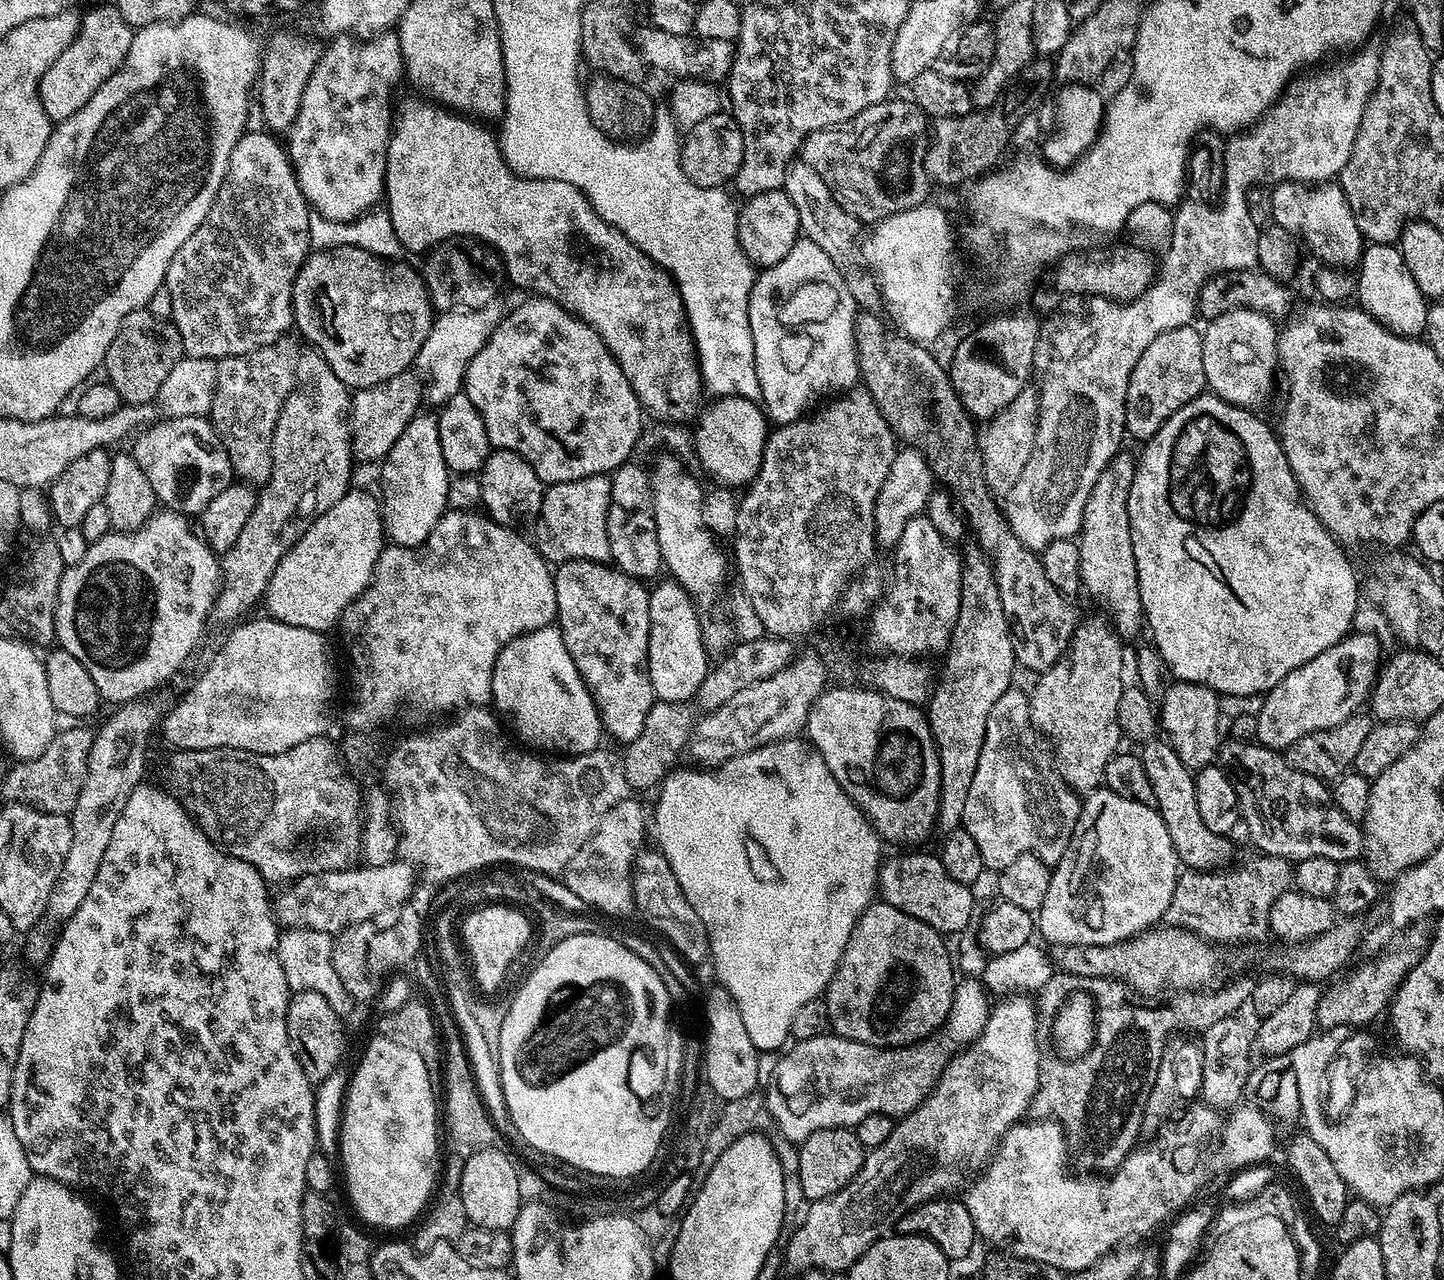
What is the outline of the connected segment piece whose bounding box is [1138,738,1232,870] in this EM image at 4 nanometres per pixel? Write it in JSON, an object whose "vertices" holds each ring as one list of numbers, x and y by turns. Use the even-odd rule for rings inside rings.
{"vertices":[[1153,738,1141,748,1144,749,1139,749,1139,758,1154,786,1154,807,1166,826,1166,834,1170,834,1177,861,1188,870,1223,869,1223,864,1232,856,1232,844,1227,835,1210,830,1206,822,1202,822,1202,814,1198,814,1196,777,1193,769,1185,766,1182,758,1174,754,1167,739]]}

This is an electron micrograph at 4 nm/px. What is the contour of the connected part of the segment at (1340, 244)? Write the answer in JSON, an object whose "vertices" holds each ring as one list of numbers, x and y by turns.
{"vertices":[[1324,182,1313,187,1312,195,1302,190,1302,204,1290,204,1282,208,1280,216,1273,216,1273,221,1288,232,1298,235,1303,243,1320,258,1327,267,1345,270,1355,267,1363,257,1364,239,1357,225,1357,220,1345,198,1343,189,1334,182]]}

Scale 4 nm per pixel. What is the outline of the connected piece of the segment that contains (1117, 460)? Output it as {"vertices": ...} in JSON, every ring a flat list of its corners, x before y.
{"vertices":[[1124,450,1117,451,1112,460,1098,474,1098,482,1094,482,1094,490,1090,490,1090,498,1086,498,1086,511,1088,520,1082,518,1082,526,1078,533,1078,545,1080,547,1080,583,1083,591,1088,591,1088,596,1096,604,1101,604,1108,611,1112,619,1110,628,1119,636,1121,641,1136,640,1140,631,1145,631,1144,607,1140,597,1138,586,1138,570,1134,562,1134,546,1130,542,1130,518,1128,517,1128,499,1130,498,1130,486,1136,477,1138,467,1137,457,1131,456]]}

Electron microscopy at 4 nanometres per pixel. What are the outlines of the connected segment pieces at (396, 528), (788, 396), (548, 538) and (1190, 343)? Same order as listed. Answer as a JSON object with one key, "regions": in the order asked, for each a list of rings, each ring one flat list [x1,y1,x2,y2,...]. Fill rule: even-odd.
{"regions":[[[419,413,399,436,382,464,382,519,387,537,406,548,420,545,447,511,451,473,441,444,439,415]],[[807,238,797,239,796,245,789,250,786,258,782,258,782,262,778,262,773,268,763,269,757,275,756,282,752,285,752,293,760,296,760,300,772,300,772,308,780,312,776,344,780,344,780,360,784,360,784,372,780,372,780,384,768,384,772,392,762,396,769,421,777,425,793,424,809,411,807,408,815,400,823,401,833,394,843,393,860,380,854,342,854,322,858,307,846,282,838,274,834,262,830,262,830,258,817,244]],[[603,475,587,476,545,487,540,514,534,525,534,543,545,560,559,566,567,564,569,560,604,562,609,559,610,538,606,534,606,518,611,485,611,479]],[[1199,327,1168,328,1142,350,1142,358,1138,358,1126,390,1125,433,1129,432,1139,442,1147,442,1182,406,1202,395,1208,382,1202,366,1203,341]]]}

